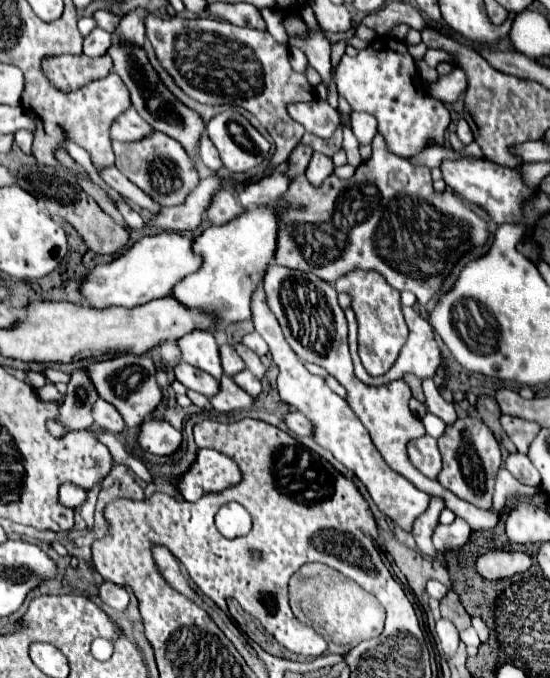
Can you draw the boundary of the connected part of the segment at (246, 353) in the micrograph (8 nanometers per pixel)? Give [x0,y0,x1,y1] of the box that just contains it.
[235,344,265,378]

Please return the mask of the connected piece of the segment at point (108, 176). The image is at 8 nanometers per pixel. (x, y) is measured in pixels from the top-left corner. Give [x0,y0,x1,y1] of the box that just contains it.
[99,166,161,212]

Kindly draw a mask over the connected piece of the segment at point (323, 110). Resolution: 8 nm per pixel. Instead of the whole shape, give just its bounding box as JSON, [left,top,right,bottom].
[287,100,341,138]

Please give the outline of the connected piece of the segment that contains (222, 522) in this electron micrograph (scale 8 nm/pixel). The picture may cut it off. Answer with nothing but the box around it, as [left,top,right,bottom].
[215,502,251,538]

